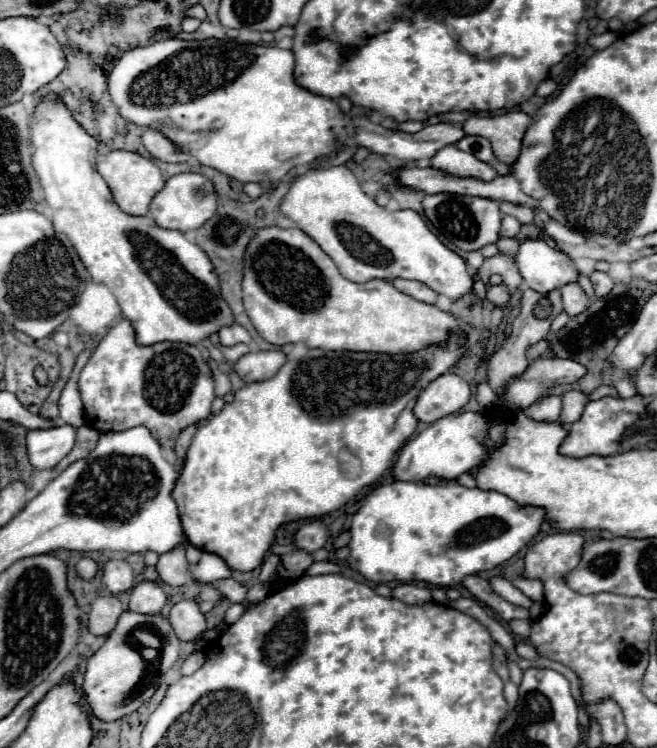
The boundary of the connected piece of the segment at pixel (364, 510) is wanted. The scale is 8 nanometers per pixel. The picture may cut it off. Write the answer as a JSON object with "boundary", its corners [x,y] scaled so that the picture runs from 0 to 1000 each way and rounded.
{"boundary":[[[694,642],[673,650],[645,644],[597,644],[566,655],[539,687],[533,711],[533,746],[530,754],[563,778],[633,778],[645,775],[667,786],[691,786],[709,770],[749,762],[822,711],[831,682],[813,676],[791,676],[761,658],[737,658],[731,652],[706,652]]]}

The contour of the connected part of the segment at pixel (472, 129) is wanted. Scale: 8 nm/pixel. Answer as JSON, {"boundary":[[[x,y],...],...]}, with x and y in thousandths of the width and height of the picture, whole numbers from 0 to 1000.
{"boundary":[[[767,150],[755,155],[715,155],[703,171],[709,179],[725,179],[749,190],[752,209],[779,222],[791,206],[795,182],[807,168],[807,155],[798,150]]]}

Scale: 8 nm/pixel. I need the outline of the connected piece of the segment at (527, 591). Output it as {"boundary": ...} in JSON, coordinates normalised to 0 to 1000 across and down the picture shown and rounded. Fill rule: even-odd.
{"boundary":[[[785,773],[782,775],[782,783],[798,794],[804,797],[807,802],[825,802],[828,794],[825,794],[825,778],[822,775],[807,775],[807,773]]]}

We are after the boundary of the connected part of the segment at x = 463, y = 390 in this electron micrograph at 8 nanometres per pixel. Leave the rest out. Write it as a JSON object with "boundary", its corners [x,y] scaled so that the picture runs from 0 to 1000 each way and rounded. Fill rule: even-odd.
{"boundary":[[[694,500],[667,503],[633,535],[630,556],[639,564],[664,564],[688,551],[697,551],[715,535],[715,516]]]}

